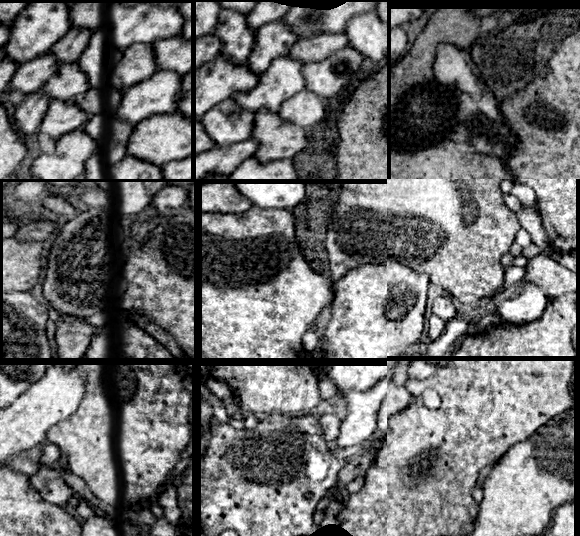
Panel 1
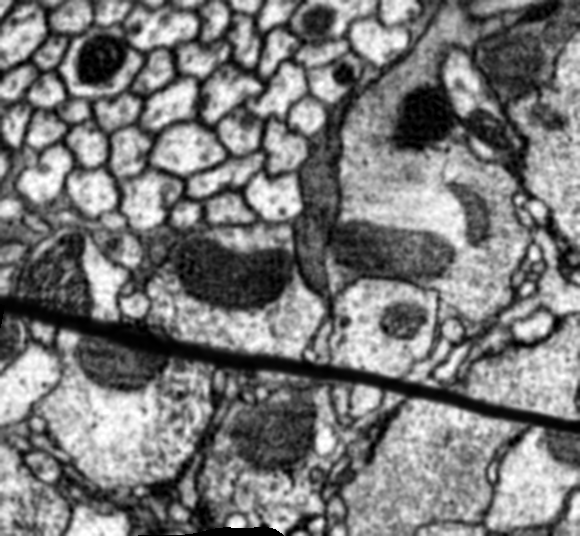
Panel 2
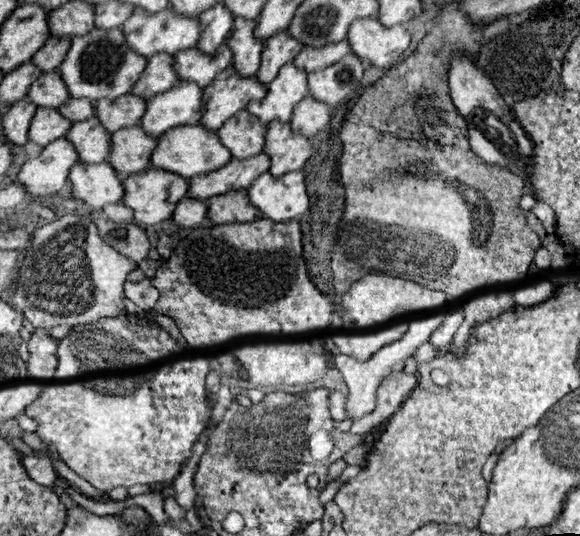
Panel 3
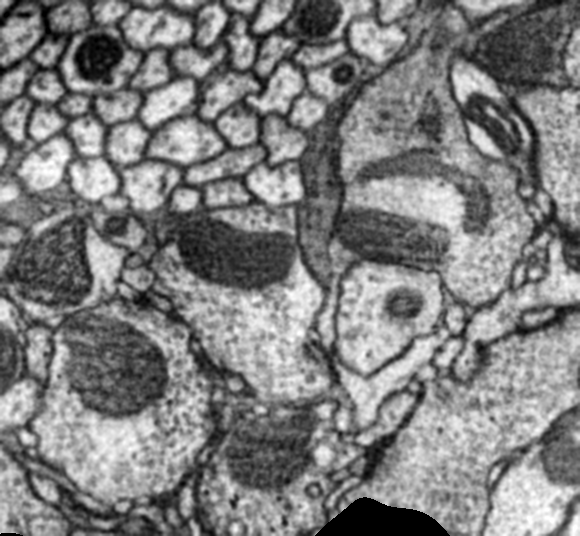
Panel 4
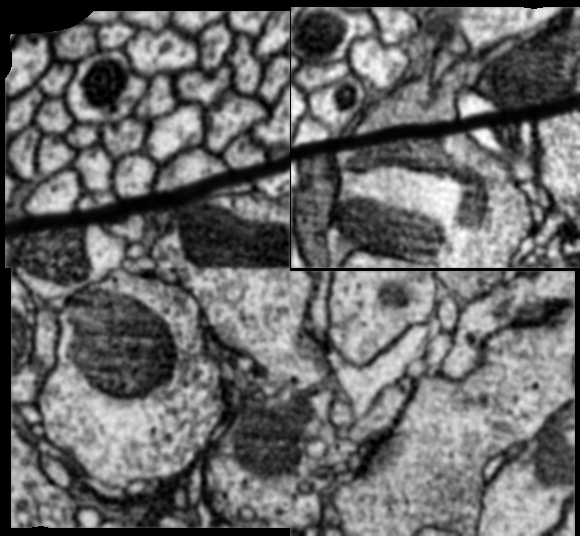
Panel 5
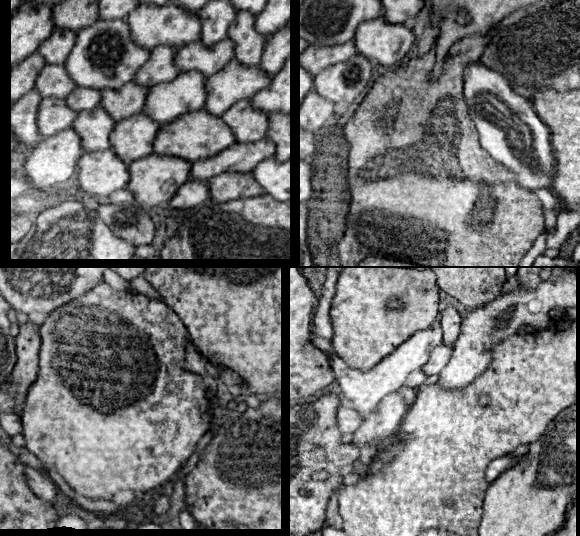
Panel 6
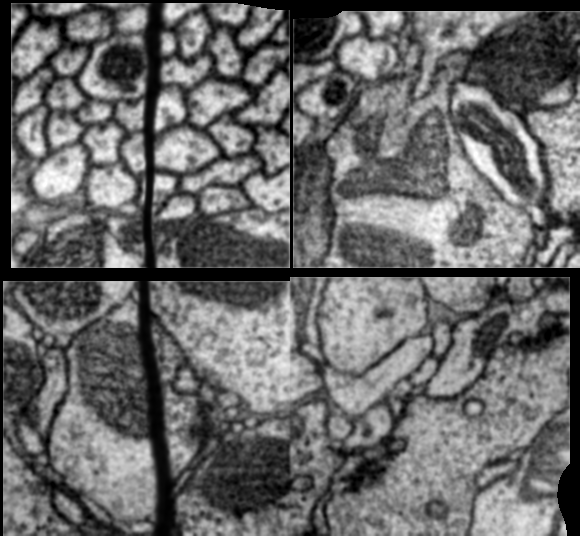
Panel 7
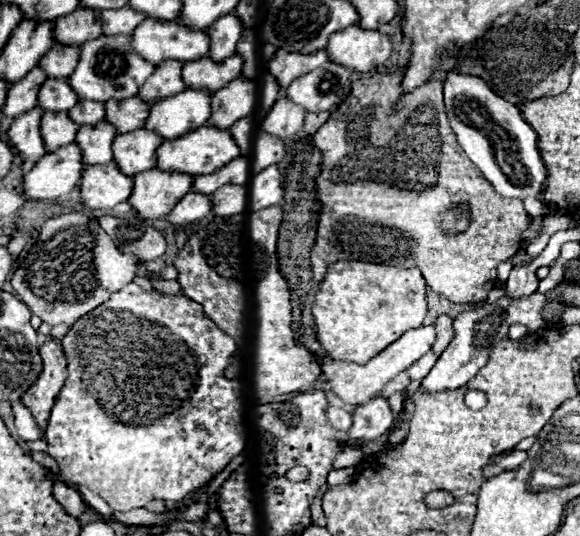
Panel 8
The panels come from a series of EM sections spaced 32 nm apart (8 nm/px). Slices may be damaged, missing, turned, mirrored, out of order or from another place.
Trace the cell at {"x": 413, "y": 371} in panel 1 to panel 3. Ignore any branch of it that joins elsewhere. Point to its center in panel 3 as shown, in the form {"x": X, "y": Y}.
{"x": 427, "y": 352}

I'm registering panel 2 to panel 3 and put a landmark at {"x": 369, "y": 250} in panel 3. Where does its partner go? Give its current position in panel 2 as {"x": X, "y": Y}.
{"x": 363, "y": 254}

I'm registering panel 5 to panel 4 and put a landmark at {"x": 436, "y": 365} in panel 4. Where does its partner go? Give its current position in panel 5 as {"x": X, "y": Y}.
{"x": 429, "y": 358}

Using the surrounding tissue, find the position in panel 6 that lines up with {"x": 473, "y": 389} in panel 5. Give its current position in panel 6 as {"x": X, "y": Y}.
{"x": 475, "y": 394}

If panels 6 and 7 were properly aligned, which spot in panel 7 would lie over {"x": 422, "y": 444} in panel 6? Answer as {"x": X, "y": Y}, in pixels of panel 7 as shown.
{"x": 411, "y": 452}

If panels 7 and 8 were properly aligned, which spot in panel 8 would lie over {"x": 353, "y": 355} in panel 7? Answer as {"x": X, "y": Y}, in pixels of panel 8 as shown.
{"x": 353, "y": 347}

